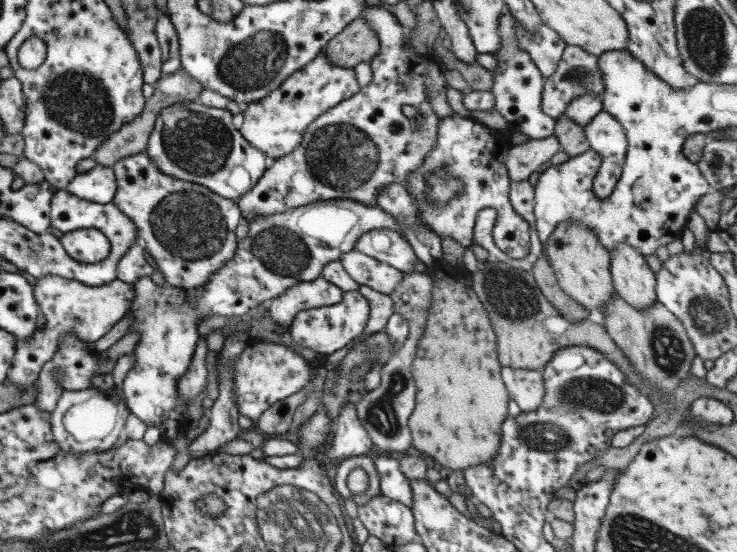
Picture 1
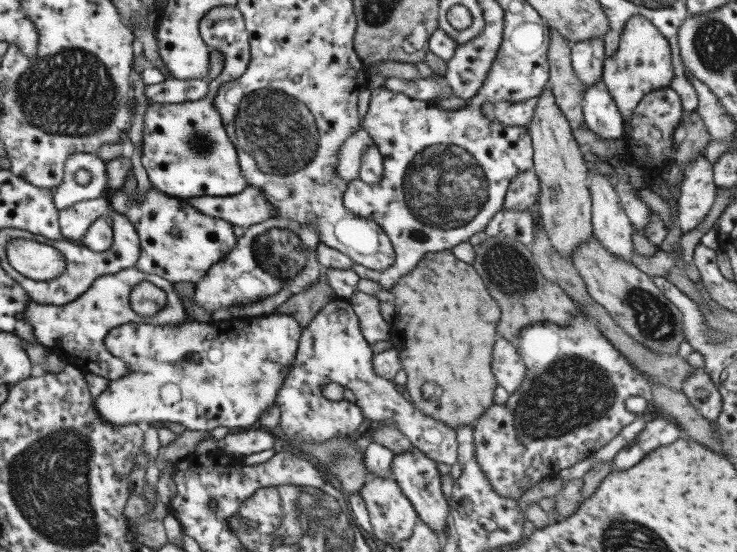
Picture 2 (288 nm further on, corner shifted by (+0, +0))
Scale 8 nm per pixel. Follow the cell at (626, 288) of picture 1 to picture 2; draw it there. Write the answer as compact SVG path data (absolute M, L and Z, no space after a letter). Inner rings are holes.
M595 170L589 172L589 190L591 190L591 224L593 224L593 240L601 244L613 256L631 264L635 256L631 234L633 224L623 212L617 194L609 186L605 178L601 178Z

